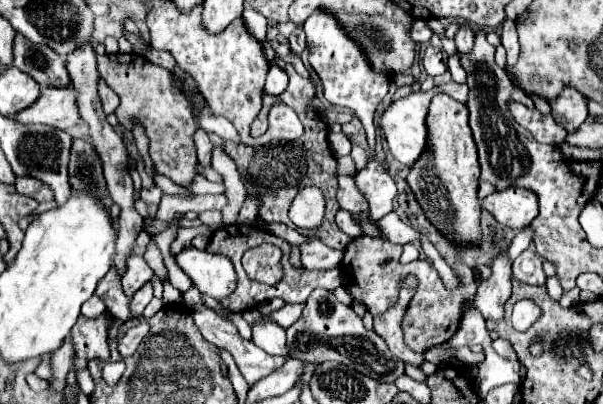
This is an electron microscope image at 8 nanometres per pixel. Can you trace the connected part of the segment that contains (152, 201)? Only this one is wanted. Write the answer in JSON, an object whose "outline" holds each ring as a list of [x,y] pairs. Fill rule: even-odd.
{"outline":[[[151,187],[151,189],[143,189],[143,191],[141,191],[141,199],[143,199],[147,205],[159,205],[161,195],[163,195],[163,191],[161,191],[159,187]]]}

